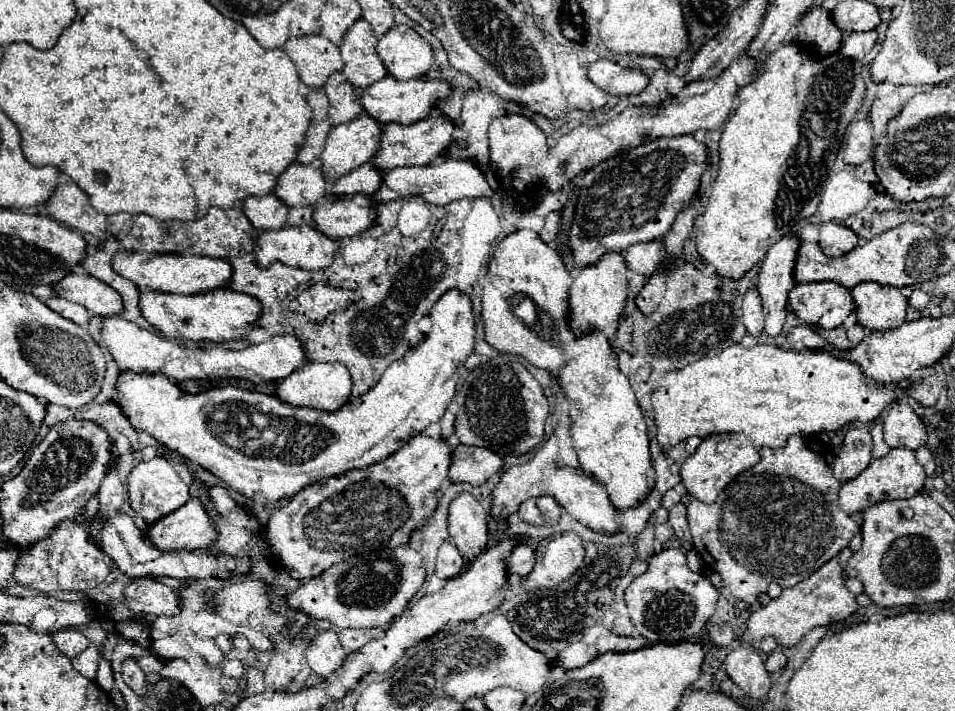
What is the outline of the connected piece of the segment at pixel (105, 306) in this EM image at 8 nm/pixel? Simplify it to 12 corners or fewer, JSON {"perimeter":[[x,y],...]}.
{"perimeter":[[83,266],[55,290],[95,316],[121,312],[121,294]]}

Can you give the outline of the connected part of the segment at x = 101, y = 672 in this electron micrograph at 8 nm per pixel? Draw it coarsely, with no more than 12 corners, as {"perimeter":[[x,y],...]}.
{"perimeter":[[101,658],[95,682],[105,692],[115,690],[109,660]]}

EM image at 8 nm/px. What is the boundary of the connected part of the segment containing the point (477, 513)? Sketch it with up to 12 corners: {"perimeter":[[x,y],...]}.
{"perimeter":[[461,492],[449,506],[449,542],[475,560],[489,540],[487,514]]}

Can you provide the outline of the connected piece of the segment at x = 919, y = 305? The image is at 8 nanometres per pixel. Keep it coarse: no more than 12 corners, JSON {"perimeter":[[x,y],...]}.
{"perimeter":[[913,288],[909,304],[917,310],[929,306],[929,296],[919,288]]}

